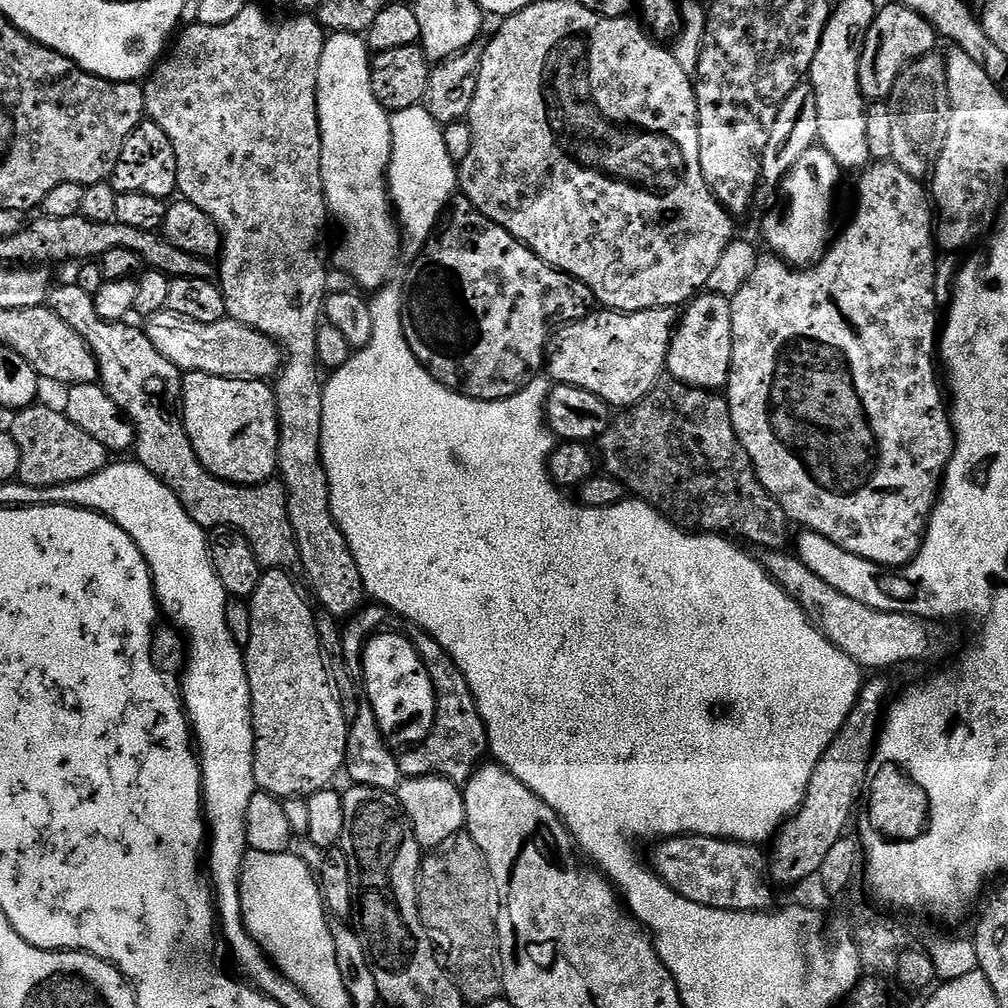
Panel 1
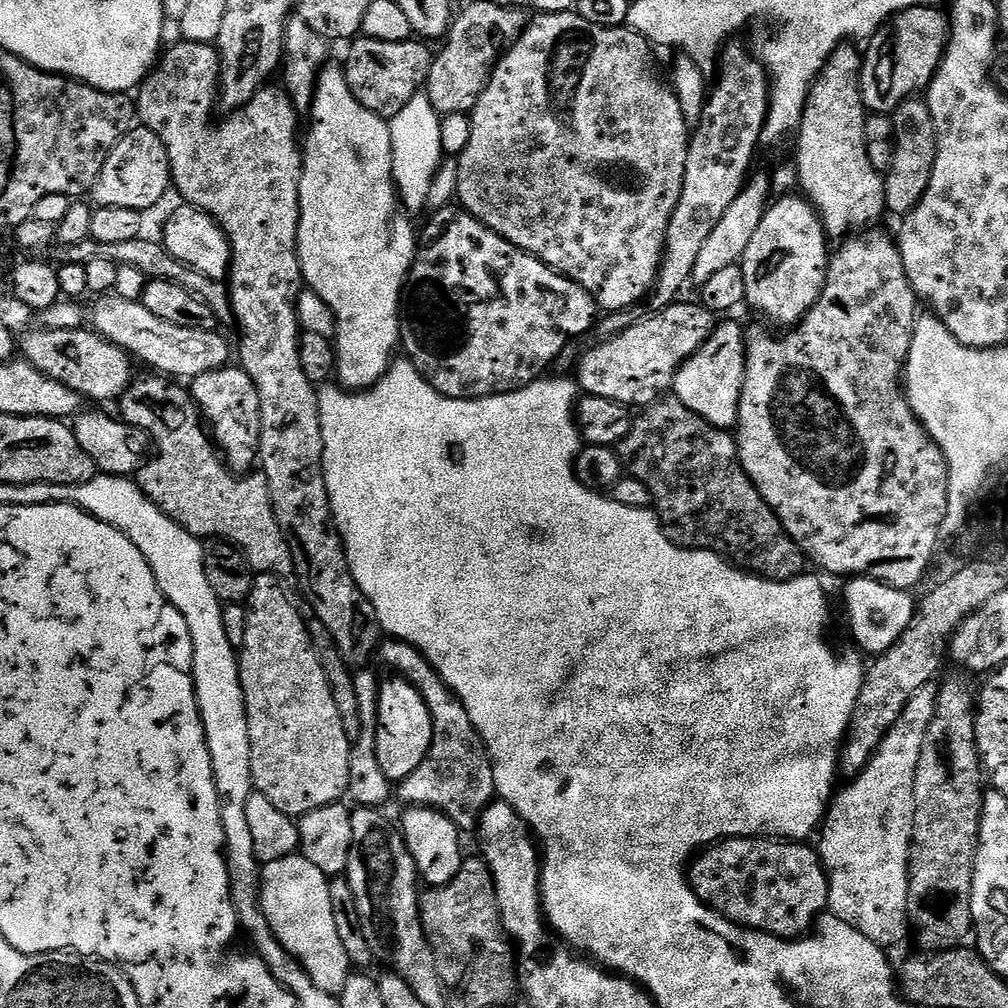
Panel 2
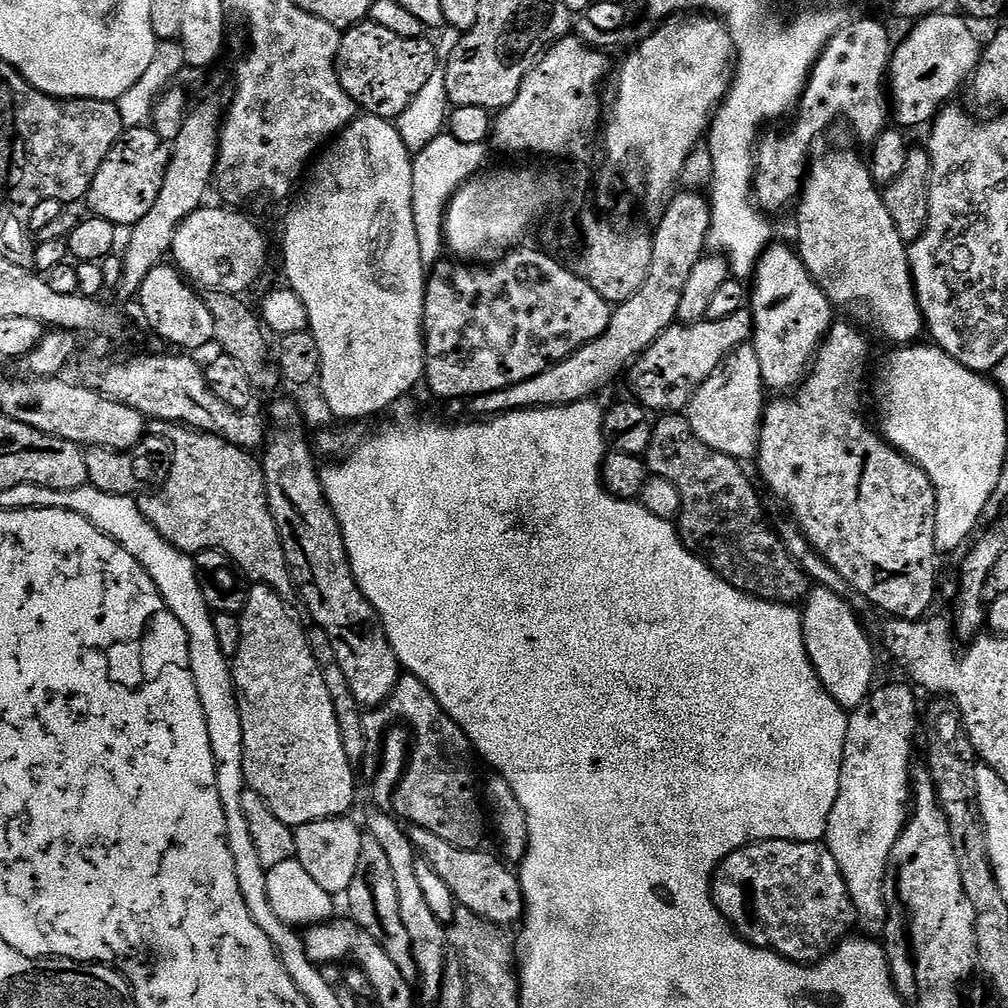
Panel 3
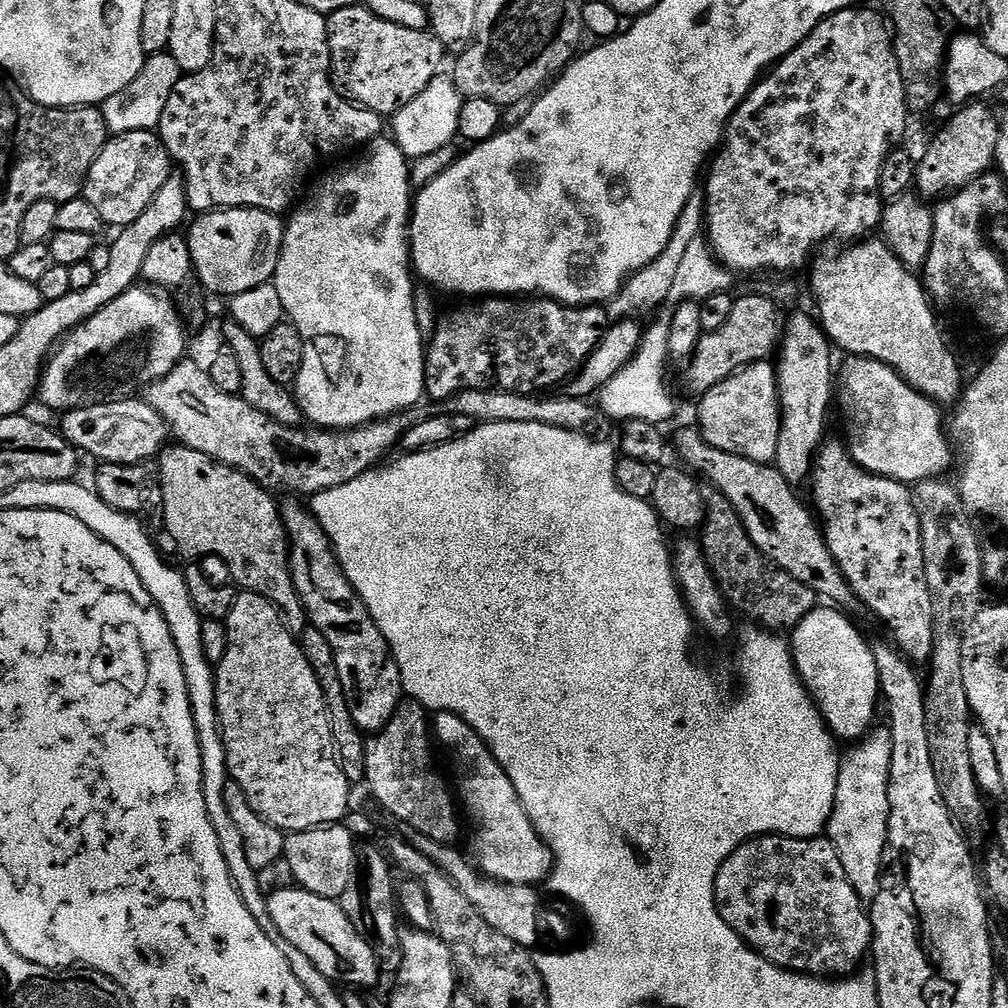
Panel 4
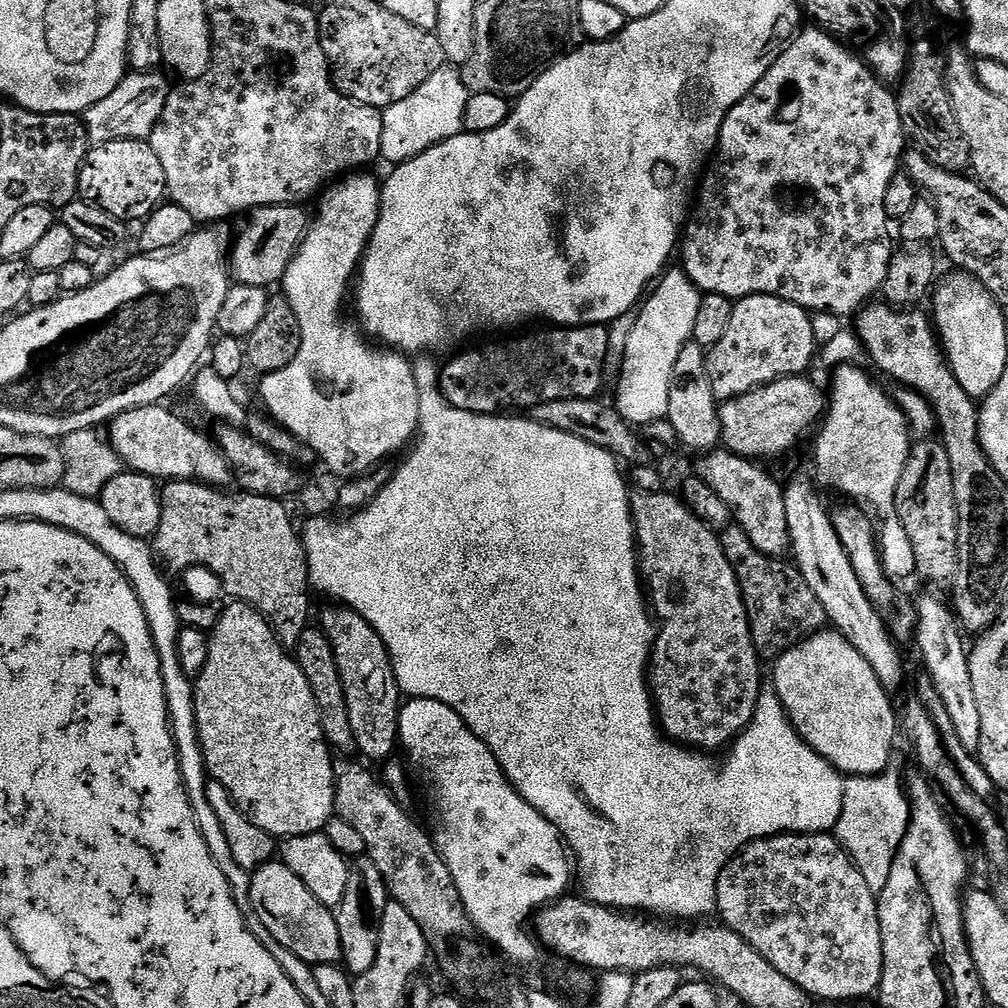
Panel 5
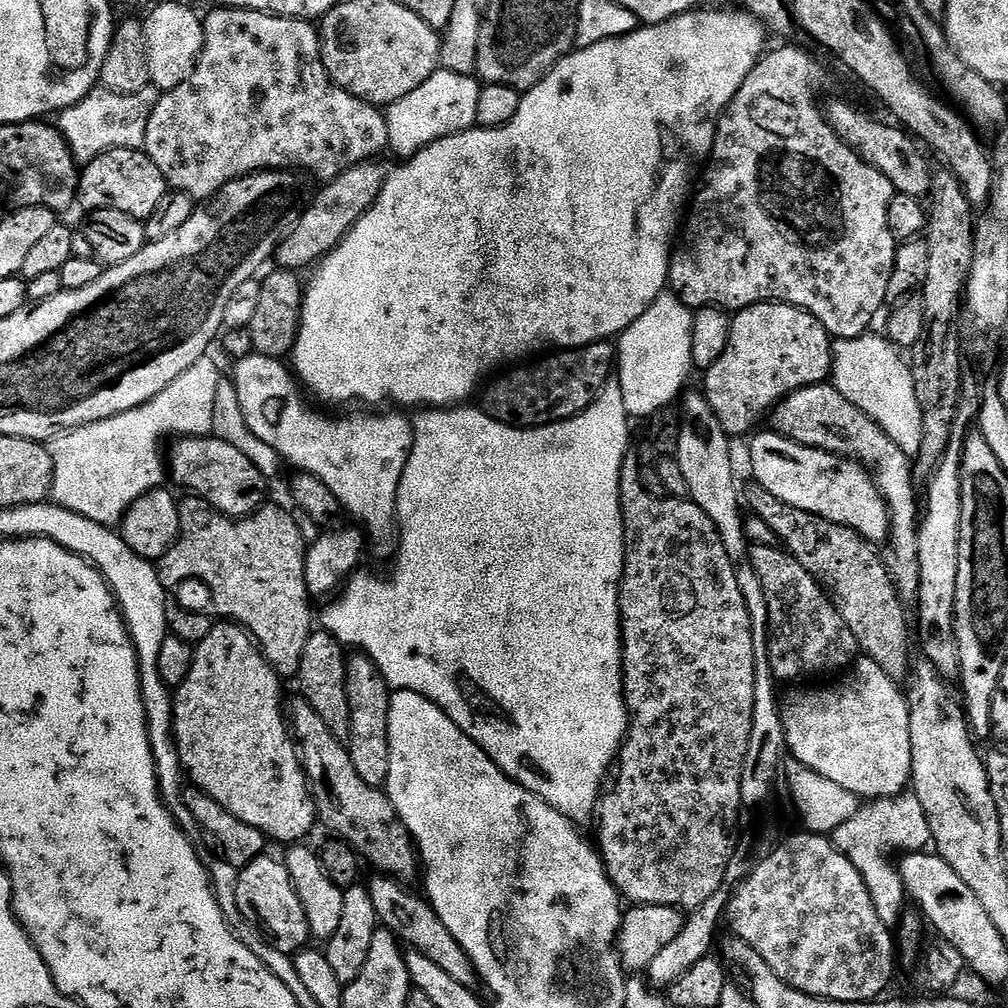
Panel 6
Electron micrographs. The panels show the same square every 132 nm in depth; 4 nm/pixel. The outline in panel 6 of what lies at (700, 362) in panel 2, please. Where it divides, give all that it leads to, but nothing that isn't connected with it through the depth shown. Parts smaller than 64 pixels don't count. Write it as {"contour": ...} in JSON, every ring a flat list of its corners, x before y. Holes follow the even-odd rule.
{"contour":[[831,383,815,384,798,390,781,400,770,413,771,427,786,439,807,448,817,448,823,452,833,452,859,462,874,473,876,487,888,506,890,517,890,545,892,557,886,563,889,576,904,602,915,601,918,594,918,534,922,519,922,508,916,504,913,461,884,431,873,422,862,410,858,410]]}

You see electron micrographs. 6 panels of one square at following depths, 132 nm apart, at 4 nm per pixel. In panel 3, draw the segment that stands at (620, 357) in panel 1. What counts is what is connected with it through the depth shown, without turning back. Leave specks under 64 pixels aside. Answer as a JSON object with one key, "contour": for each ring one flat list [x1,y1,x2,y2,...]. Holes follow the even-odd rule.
{"contour":[[748,308,721,320,705,318,694,324,671,324,627,369,626,377,633,392,631,395,653,413,683,413,693,394,718,371,733,350,751,339,752,314]]}

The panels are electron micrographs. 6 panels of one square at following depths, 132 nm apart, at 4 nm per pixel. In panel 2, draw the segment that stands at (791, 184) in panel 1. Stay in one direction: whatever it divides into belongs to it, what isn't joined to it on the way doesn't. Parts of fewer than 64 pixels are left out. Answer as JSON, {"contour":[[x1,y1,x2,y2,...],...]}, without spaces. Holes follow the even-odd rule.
{"contour":[[792,194,781,195,784,197,765,211,750,246,746,246,742,267,746,278,744,299,747,307,761,312,776,324,795,326,818,302,828,280,830,237,824,230,820,213,808,200,800,194,788,195]]}

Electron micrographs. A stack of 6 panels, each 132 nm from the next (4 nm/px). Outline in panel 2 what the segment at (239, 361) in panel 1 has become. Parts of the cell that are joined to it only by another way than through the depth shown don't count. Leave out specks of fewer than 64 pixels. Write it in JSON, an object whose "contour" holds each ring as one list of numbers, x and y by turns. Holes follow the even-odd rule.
{"contour":[[104,294,90,308,90,324,105,340,124,349,129,356,149,364,149,369,168,378,188,376,195,378,207,372,216,372,225,367,228,360,228,344,220,337,219,331,190,330,186,326,174,326,170,322,162,322,155,314,146,310,144,303,138,300,122,300,115,294]]}

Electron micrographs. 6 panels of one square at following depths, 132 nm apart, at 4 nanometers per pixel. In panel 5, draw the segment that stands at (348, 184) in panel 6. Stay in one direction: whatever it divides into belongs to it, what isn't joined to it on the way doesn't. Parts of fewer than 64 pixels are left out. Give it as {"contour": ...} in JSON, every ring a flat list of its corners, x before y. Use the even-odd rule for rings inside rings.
{"contour":[[276,204,272,208,257,208,251,213,248,225,240,232,240,237,235,237,230,248,230,272,241,284,258,286,259,288,271,289,272,284,279,285,284,279,286,270,290,266,292,259,296,257,296,252,300,248,300,243,304,241,305,234,310,227,310,216,304,213,303,207,295,204]]}

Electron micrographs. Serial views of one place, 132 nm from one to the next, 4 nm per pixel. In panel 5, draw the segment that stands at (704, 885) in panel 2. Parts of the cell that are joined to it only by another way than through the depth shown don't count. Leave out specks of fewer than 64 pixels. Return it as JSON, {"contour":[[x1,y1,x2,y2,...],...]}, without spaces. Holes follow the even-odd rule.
{"contour":[[785,834,769,836,766,840,753,840,722,870,716,887,716,912,725,928,734,930,746,943,754,946,754,950,758,950,758,954,762,954,762,958,766,958,766,962,778,970,778,974,786,974,786,978,790,978,790,982,794,982,794,986,798,986,809,998,816,999,817,996,820,1000,860,1000,863,996,875,997,879,993,884,955,878,896,870,890,870,886,866,886,866,878,858,874,858,866,854,866,835,835]]}

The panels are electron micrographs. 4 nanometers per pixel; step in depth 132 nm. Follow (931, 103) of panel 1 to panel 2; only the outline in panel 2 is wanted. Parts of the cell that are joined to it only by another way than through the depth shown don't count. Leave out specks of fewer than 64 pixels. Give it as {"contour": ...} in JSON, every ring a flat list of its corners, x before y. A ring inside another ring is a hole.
{"contour":[[927,99,903,100,891,113,894,122,894,162,884,176,884,203,889,213,903,218,922,202,930,186,936,157,936,127]]}

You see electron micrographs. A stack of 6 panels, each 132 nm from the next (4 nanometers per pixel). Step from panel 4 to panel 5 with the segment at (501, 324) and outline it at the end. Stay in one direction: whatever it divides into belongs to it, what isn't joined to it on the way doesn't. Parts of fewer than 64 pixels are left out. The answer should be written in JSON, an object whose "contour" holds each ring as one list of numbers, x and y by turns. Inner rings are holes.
{"contour":[[591,324,585,328,552,326,547,330,549,332,536,332,533,336,524,336,509,344,496,344,481,352,464,352,454,357,449,364,445,363,440,369,439,389,446,402,458,410,500,414,505,410,516,410,512,408,531,410,539,404,566,398,597,399,601,395,600,388,605,387,603,364,606,362,606,350,609,349,609,329,603,324]]}

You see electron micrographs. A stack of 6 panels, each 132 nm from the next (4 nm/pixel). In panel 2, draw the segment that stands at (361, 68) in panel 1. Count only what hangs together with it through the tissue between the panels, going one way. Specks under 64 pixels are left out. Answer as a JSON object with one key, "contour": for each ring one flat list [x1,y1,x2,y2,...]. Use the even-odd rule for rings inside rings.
{"contour":[[329,62,321,70,320,77,316,80,316,97,312,99,311,116,312,125,308,128,308,137,303,137,302,140,304,165,300,171,300,221,298,222,298,238,296,239,300,269,304,275,305,285,311,291,316,292,318,298,322,298,322,302,326,302,326,306,330,306,336,319,335,379,348,390,373,388,387,374,388,369,393,367,392,351,395,348,397,351,400,344,400,301,404,295,404,286,408,282,408,271,411,270,412,262,416,259,418,232,417,229,412,229,411,222,407,220,409,217,398,199,396,182,392,179,392,143,388,129,389,121,383,116,366,110,366,106,362,106,362,102,358,102,358,98,354,98,343,67,339,63,336,65,335,62]]}

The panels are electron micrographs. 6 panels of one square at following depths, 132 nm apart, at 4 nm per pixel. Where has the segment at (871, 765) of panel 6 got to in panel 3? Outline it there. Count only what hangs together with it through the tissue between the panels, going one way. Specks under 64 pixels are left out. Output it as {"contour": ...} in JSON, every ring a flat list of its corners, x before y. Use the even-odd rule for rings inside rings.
{"contour":[[813,587,809,591,802,604,802,615,804,617,804,641,806,650,810,654,810,662,822,682,822,686,846,710,856,708,868,697,869,692,874,687,872,675,876,672,876,656,872,653,872,644,868,641,868,636,864,633,864,628,860,625,858,617,852,613,849,601,838,595,829,588]]}

